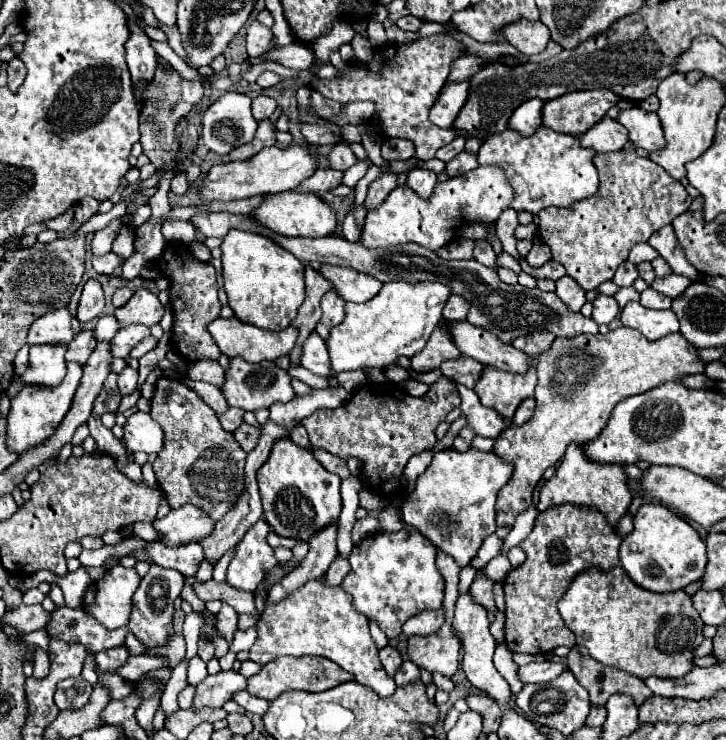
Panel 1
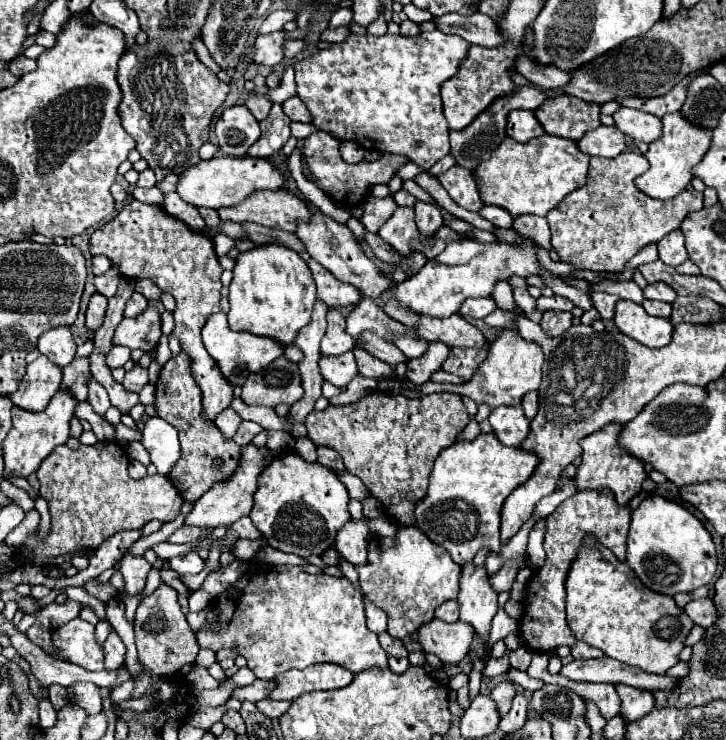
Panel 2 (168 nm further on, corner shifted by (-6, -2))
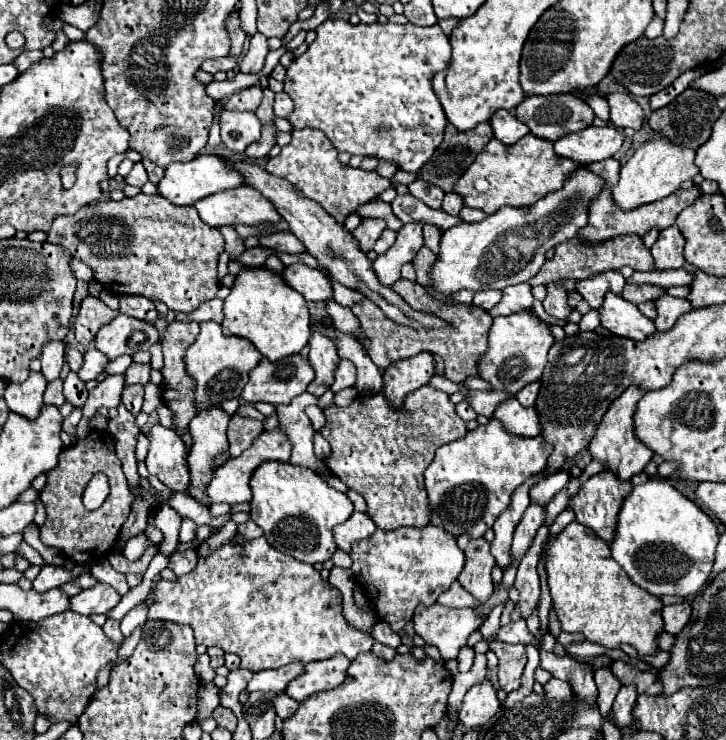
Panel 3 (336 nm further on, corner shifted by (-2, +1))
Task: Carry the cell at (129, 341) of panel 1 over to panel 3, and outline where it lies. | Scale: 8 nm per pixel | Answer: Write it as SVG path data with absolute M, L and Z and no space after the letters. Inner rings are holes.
M91 347L83 355L83 365L81 365L81 371L77 375L79 375L79 379L83 383L87 383L91 379L97 379L97 375L101 375L101 371L105 369L107 363L109 363L109 359L105 359L105 355L101 355L101 351L97 351L95 347Z

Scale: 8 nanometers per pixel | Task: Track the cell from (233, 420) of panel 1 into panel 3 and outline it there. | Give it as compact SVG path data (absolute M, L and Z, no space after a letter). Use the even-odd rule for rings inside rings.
M233 415L229 421L229 451L231 457L239 457L251 443L253 439L257 439L263 433L263 423L251 417L241 417L241 415Z

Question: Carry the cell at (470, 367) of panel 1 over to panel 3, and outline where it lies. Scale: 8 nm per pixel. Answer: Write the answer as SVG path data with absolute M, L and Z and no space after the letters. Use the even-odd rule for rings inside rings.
M403 277L397 279L397 283L393 283L391 289L397 295L401 295L401 299L405 299L405 303L409 303L409 307L413 307L417 311L423 311L423 313L437 315L451 327L443 327L443 329L413 329L413 327L407 327L407 325L397 325L395 321L385 317L385 313L371 299L361 299L351 309L355 313L355 317L357 317L357 321L359 321L359 331L355 333L355 337L359 339L361 347L371 357L371 361L377 367L385 369L393 361L413 357L419 351L427 351L427 353L439 355L443 359L445 377L449 381L465 383L467 377L477 377L479 361L487 351L487 331L489 331L489 327L493 323L491 315L485 309L473 307L473 305L451 305L441 295L437 295L435 291L429 291L429 287L421 287L419 283L407 281Z

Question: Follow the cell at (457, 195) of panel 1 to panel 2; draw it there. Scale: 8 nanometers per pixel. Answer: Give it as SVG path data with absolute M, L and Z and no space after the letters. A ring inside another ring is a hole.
M399 206L391 218L379 228L377 232L389 246L393 246L401 256L411 256L413 248L411 242L419 240L421 244L433 244L435 234L431 236L421 236L421 232L417 230L415 224L415 210L407 208L407 206Z

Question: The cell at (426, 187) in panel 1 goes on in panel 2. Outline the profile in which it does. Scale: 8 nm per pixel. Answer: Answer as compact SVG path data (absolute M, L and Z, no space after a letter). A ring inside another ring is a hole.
M417 200L415 202L415 216L417 216L417 228L421 230L421 234L433 234L443 226L441 208L437 204Z

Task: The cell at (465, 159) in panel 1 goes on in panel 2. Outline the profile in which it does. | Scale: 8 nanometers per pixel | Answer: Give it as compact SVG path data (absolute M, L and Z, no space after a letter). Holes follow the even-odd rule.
M453 166L447 172L441 172L437 178L459 206L473 210L473 212L481 210L483 202L479 198L473 174L469 170L463 170L461 166Z

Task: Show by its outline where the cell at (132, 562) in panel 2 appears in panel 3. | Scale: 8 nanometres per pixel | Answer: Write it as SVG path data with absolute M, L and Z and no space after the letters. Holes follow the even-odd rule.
M145 533L135 535L135 537L131 537L131 539L125 543L125 547L123 547L123 557L129 559L129 561L137 561L137 559L141 559L141 555L145 553L145 549L151 547L151 545L153 545L153 543L147 539Z

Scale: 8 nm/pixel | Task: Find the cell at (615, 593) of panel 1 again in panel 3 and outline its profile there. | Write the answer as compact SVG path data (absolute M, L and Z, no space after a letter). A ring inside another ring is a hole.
M571 521L547 543L543 563L553 607L563 631L583 633L585 639L609 649L619 649L621 643L629 643L641 657L659 651L655 639L663 631L661 599L637 587L615 563L609 545L589 527Z

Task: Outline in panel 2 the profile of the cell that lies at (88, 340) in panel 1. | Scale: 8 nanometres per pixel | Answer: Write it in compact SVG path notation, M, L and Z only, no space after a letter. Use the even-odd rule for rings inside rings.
M89 356L75 358L67 368L63 368L63 388L73 390L71 394L77 396L79 402L87 398L85 382L89 380Z

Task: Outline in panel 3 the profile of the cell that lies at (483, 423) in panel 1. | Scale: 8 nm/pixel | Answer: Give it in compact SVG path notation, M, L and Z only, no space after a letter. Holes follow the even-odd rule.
M517 399L503 401L497 407L495 417L505 425L505 429L509 433L515 433L521 437L537 437L541 433L537 409L535 407L529 407L529 409L521 407L521 403L517 403Z

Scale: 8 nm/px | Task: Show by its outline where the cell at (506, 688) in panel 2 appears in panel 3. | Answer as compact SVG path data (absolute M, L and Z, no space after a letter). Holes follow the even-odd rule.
M493 641L489 643L489 651L493 651L499 659L499 683L503 691L513 691L519 687L523 667L527 663L523 645L507 645Z

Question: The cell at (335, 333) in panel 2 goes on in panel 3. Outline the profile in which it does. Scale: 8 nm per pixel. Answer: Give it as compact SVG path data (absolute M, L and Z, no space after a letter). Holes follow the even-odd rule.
M313 331L309 347L311 347L309 361L315 369L315 379L307 387L307 393L321 397L333 385L333 375L335 375L335 369L339 363L339 355L337 355L335 341L317 331Z

